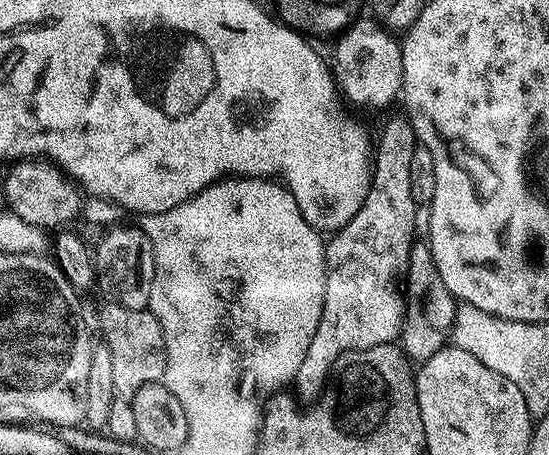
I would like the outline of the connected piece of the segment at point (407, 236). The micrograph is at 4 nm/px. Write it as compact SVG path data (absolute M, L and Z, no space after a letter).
M398 117L386 121L385 128L381 131L381 140L376 140L371 156L373 178L369 180L367 197L359 213L355 213L355 217L347 221L347 225L335 232L330 238L333 240L325 243L323 313L319 317L319 329L315 329L315 337L311 337L307 357L303 357L299 364L299 373L295 373L291 384L298 400L316 401L320 397L325 384L329 382L335 361L339 361L343 353L392 343L401 334L401 324L405 321L405 301L399 286L399 272L408 264L409 251L415 242L413 230L417 227L419 205L411 197L411 157L418 146L417 134L413 132L413 126L408 119Z

